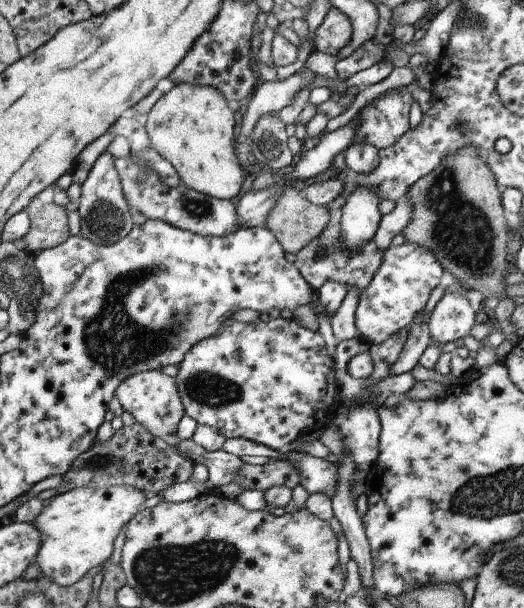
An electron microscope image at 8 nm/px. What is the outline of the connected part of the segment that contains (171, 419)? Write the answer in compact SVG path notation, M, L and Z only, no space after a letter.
M149 370L136 373L119 384L115 394L118 402L126 412L130 412L136 419L136 423L144 425L150 434L156 438L162 438L164 442L176 446L176 434L178 423L184 416L184 405L182 397L179 394L178 381L174 377L159 370Z

